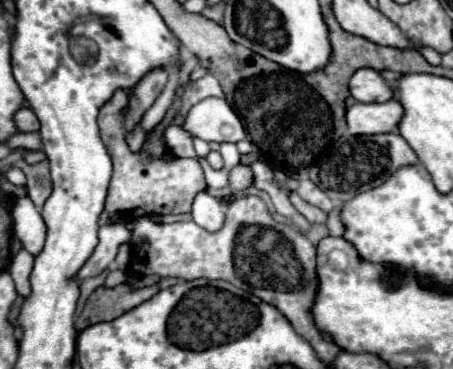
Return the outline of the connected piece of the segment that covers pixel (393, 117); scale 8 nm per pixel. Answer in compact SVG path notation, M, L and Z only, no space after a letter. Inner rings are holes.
M399 100L383 104L353 104L347 110L347 124L351 134L387 134L395 132L403 118L403 106Z

